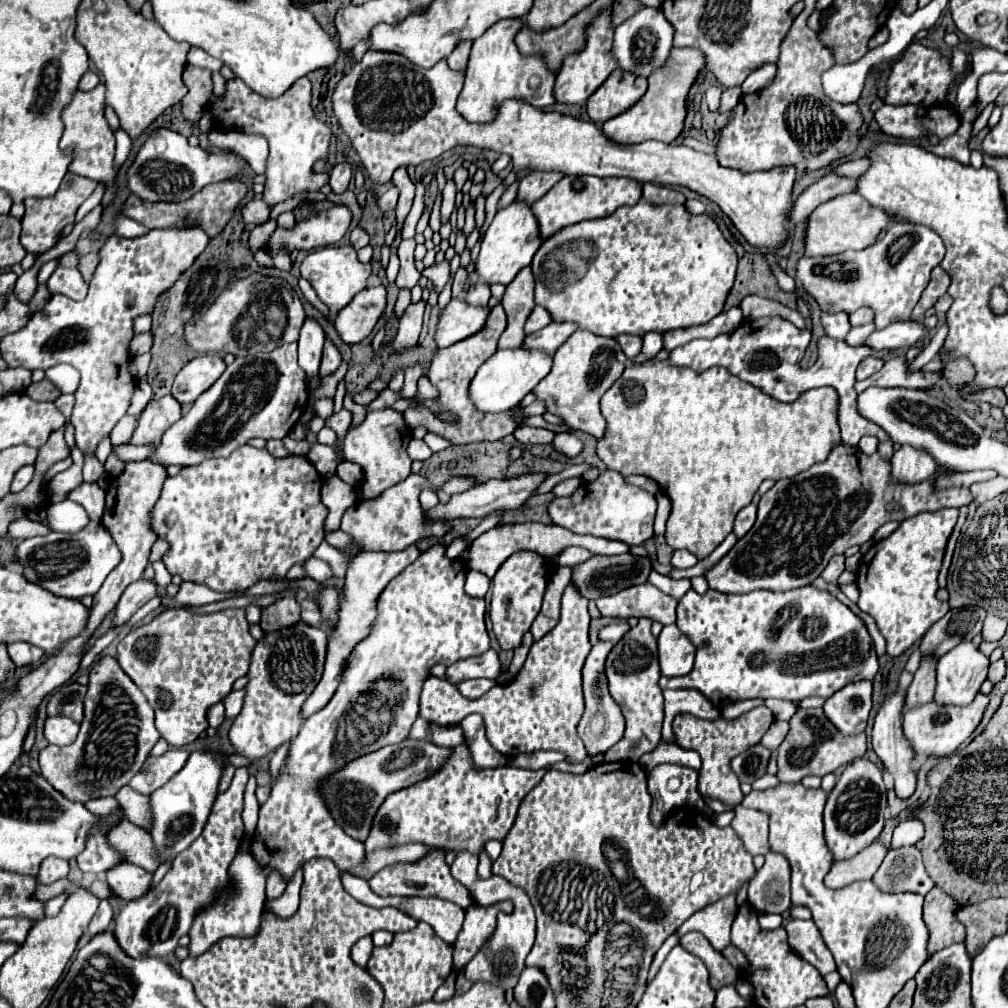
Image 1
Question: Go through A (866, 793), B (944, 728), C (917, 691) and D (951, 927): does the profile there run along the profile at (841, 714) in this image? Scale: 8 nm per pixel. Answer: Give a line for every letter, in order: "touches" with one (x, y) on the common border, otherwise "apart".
A: apart
B: apart
C: apart
D: apart

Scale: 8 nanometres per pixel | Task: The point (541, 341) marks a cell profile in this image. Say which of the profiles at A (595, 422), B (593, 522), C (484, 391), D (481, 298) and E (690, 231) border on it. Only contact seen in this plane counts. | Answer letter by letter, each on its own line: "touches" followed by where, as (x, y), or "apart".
A: touches (565, 341)
B: apart
C: touches (538, 349)
D: apart
E: touches (567, 321)

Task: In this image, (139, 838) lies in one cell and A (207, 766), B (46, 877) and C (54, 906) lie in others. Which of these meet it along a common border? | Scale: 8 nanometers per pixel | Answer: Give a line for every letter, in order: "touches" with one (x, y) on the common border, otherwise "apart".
A: touches (155, 846)
B: apart
C: apart

